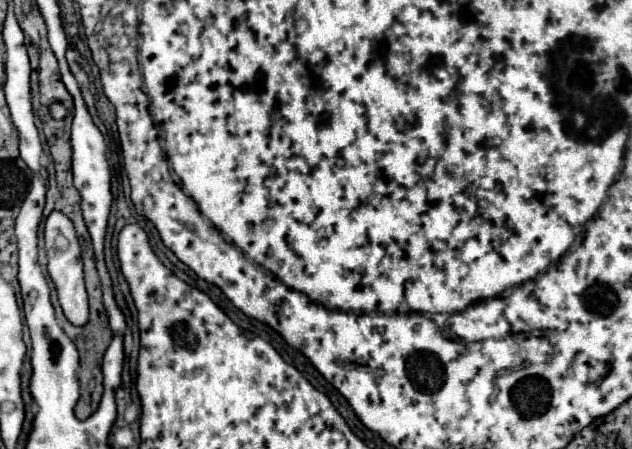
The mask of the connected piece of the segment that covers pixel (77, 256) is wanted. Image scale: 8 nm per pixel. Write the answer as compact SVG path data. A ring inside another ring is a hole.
M53 211L45 221L45 249L47 249L47 259L49 259L47 269L57 287L59 303L63 307L65 317L73 325L85 325L89 321L89 317L87 317L87 291L85 291L85 283L83 283L81 245L79 245L73 223L69 221L69 217L65 217L59 211Z

